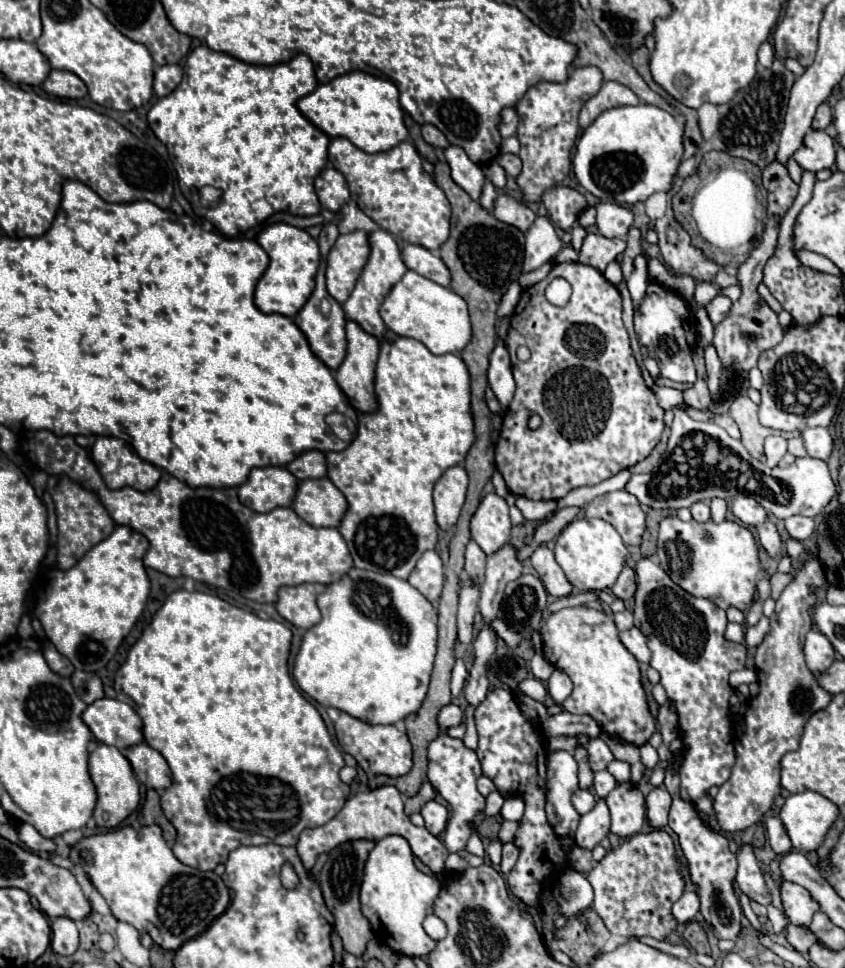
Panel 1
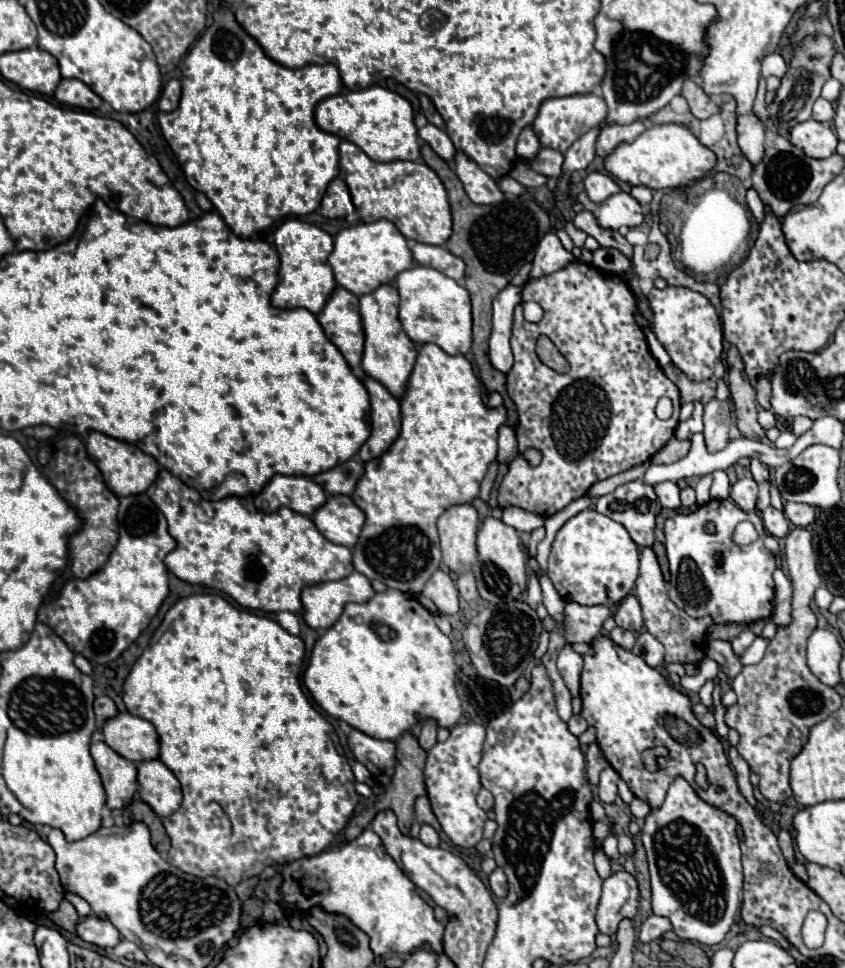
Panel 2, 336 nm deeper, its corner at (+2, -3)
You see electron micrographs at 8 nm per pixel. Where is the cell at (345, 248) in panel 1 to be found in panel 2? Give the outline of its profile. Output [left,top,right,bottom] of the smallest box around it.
[328,219,416,297]

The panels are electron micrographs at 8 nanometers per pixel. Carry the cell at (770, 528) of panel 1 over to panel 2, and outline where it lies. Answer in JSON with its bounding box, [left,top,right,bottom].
[762,505,788,539]

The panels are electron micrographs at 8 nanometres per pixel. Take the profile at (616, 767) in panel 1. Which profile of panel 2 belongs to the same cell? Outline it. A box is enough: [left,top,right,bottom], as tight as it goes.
[598,767,618,803]

